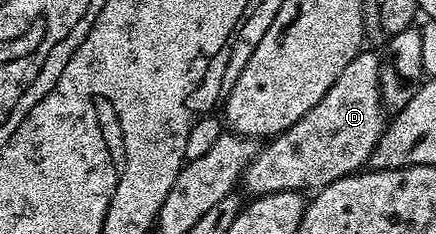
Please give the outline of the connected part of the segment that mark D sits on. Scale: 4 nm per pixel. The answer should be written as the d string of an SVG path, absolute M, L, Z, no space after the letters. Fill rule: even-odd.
M362 52L343 68L339 80L327 88L327 96L307 112L291 128L287 128L276 138L268 139L258 149L257 155L251 160L243 175L244 193L249 196L274 194L275 192L316 192L329 186L335 180L345 178L348 174L356 174L368 163L375 144L379 144L379 136L387 125L387 111L381 104L379 92L379 64L380 57L376 53Z

